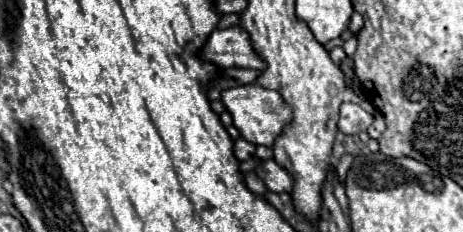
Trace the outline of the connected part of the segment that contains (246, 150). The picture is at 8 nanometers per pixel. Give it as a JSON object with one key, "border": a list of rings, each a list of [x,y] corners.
{"border":[[[236,139],[234,141],[234,157],[238,161],[248,161],[254,157],[254,151],[256,151],[256,145],[244,141],[244,139]]]}

